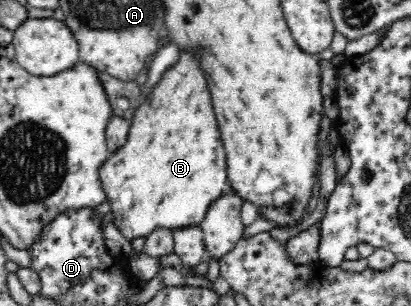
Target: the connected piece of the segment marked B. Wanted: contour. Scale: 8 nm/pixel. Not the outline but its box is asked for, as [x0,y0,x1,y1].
[98,51,228,240]

